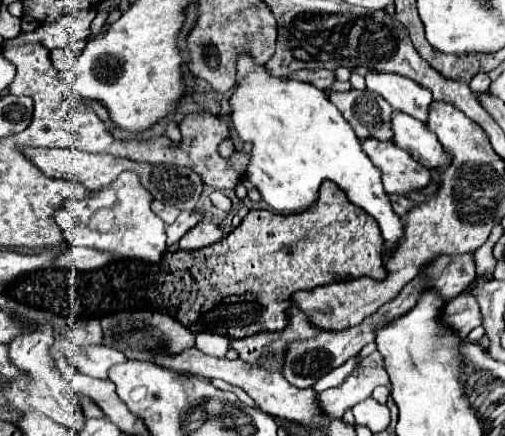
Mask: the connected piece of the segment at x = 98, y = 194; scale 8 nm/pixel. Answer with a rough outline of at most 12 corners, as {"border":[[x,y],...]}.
{"border":[[136,172],[54,222],[70,246],[158,262],[166,224]]}

